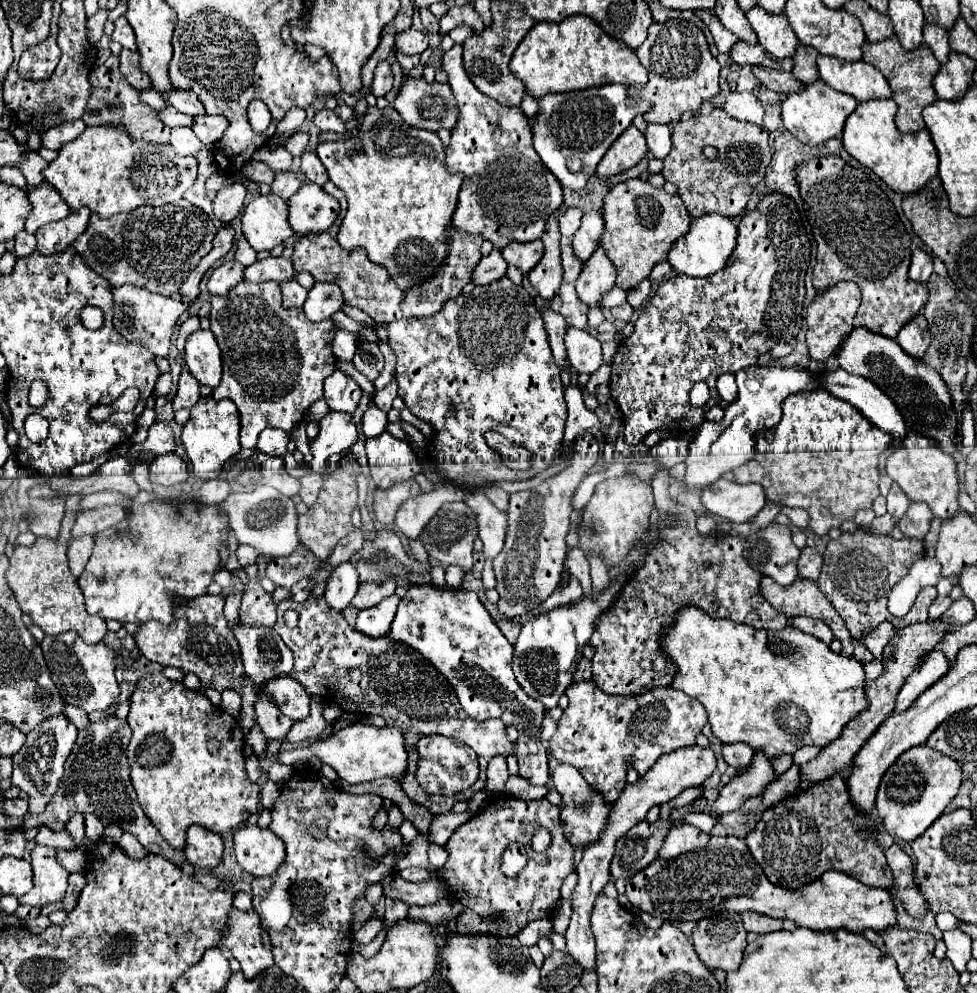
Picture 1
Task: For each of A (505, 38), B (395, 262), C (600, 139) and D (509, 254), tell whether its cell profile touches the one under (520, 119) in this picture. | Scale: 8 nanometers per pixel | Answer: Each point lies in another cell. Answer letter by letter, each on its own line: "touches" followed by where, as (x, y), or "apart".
A: touches (480, 90)
B: touches (461, 182)
C: touches (540, 158)
D: touches (520, 242)

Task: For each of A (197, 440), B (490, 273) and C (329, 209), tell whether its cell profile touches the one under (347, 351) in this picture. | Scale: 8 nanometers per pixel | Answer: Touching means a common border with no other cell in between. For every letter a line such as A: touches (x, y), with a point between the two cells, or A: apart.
A: apart
B: apart
C: apart

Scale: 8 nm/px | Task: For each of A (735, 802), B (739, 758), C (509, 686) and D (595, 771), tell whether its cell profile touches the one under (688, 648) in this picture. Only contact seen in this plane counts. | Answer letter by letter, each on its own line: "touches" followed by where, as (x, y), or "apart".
A: touches (764, 752)
B: touches (741, 742)
C: apart
D: touches (694, 699)

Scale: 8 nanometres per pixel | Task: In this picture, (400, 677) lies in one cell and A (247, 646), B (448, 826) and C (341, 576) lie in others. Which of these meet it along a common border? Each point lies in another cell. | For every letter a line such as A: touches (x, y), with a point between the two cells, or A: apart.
A: touches (287, 646)
B: touches (443, 813)
C: touches (328, 607)

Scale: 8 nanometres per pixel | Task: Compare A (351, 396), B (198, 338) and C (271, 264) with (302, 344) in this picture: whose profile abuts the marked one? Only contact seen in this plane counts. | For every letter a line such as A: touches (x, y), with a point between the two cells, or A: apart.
A: touches (323, 382)
B: touches (220, 355)
C: touches (260, 282)

